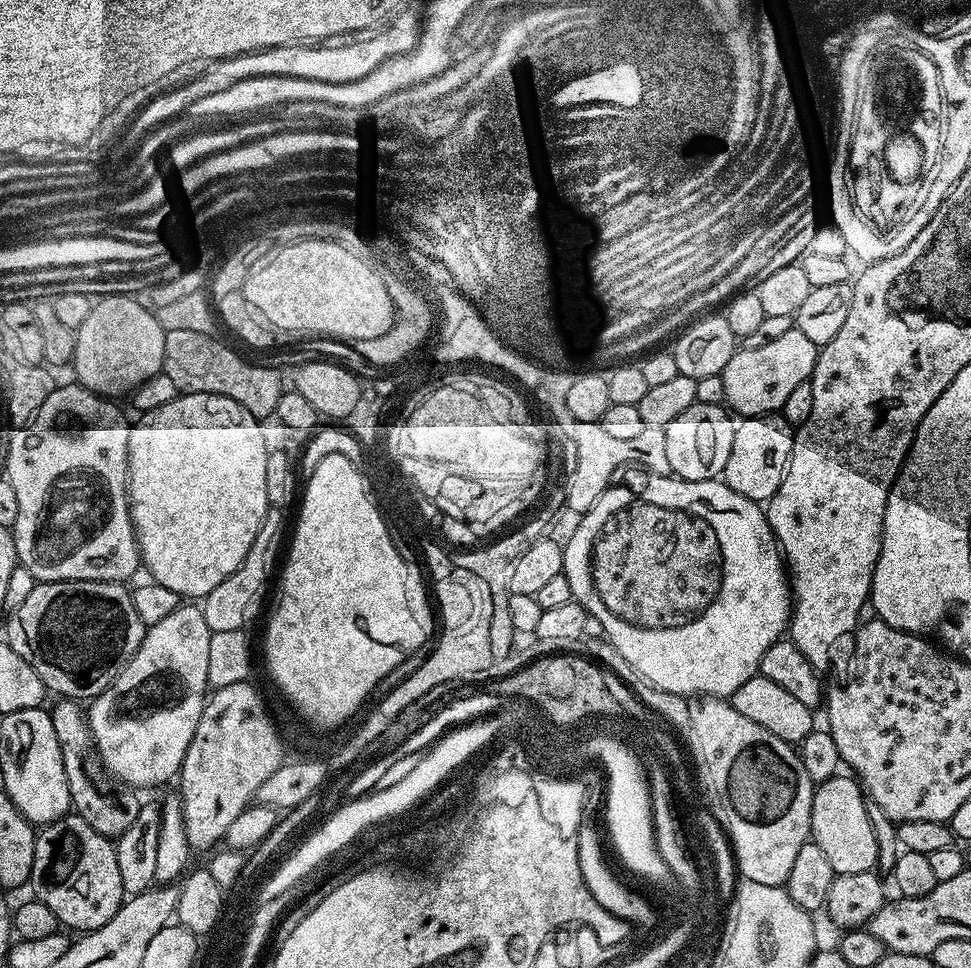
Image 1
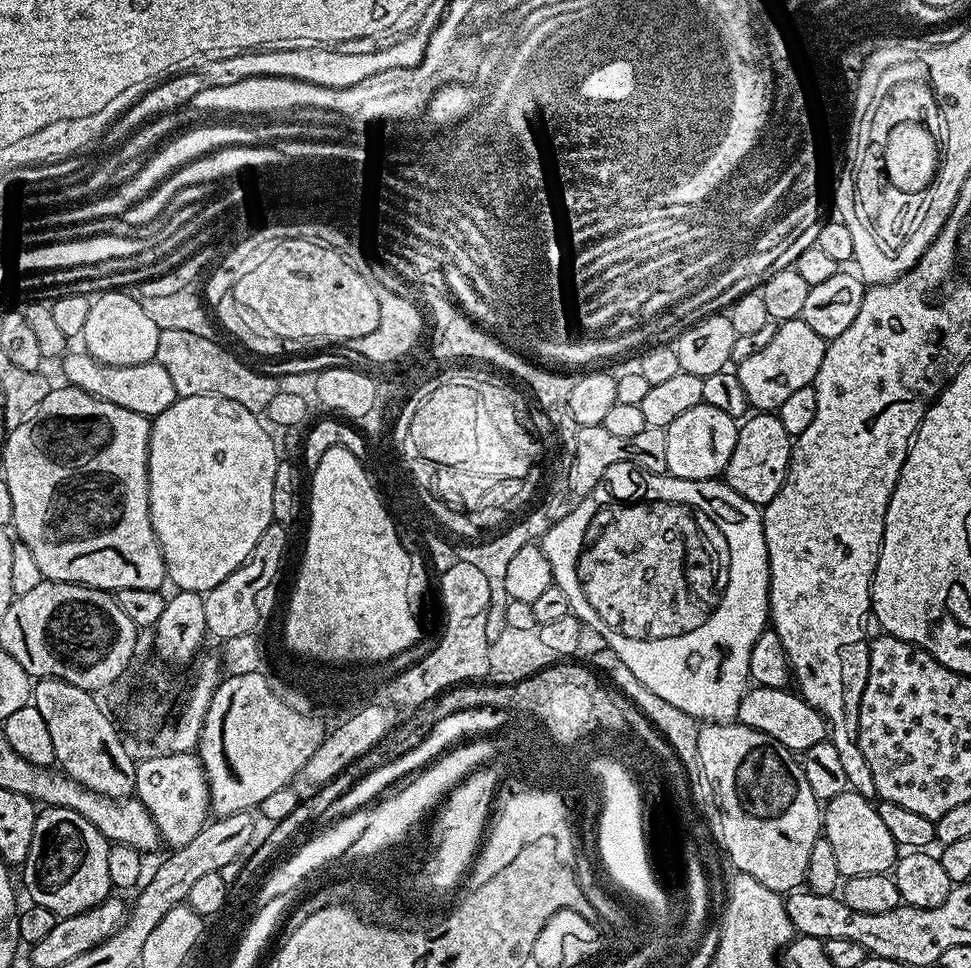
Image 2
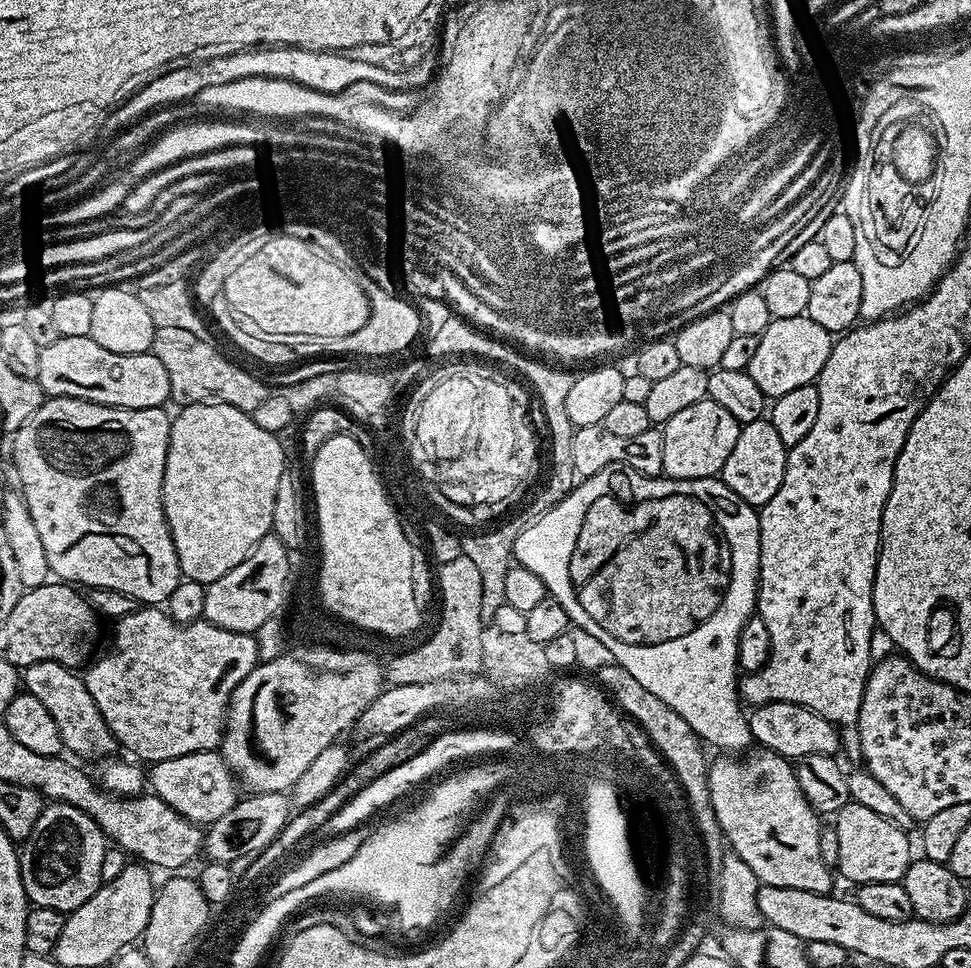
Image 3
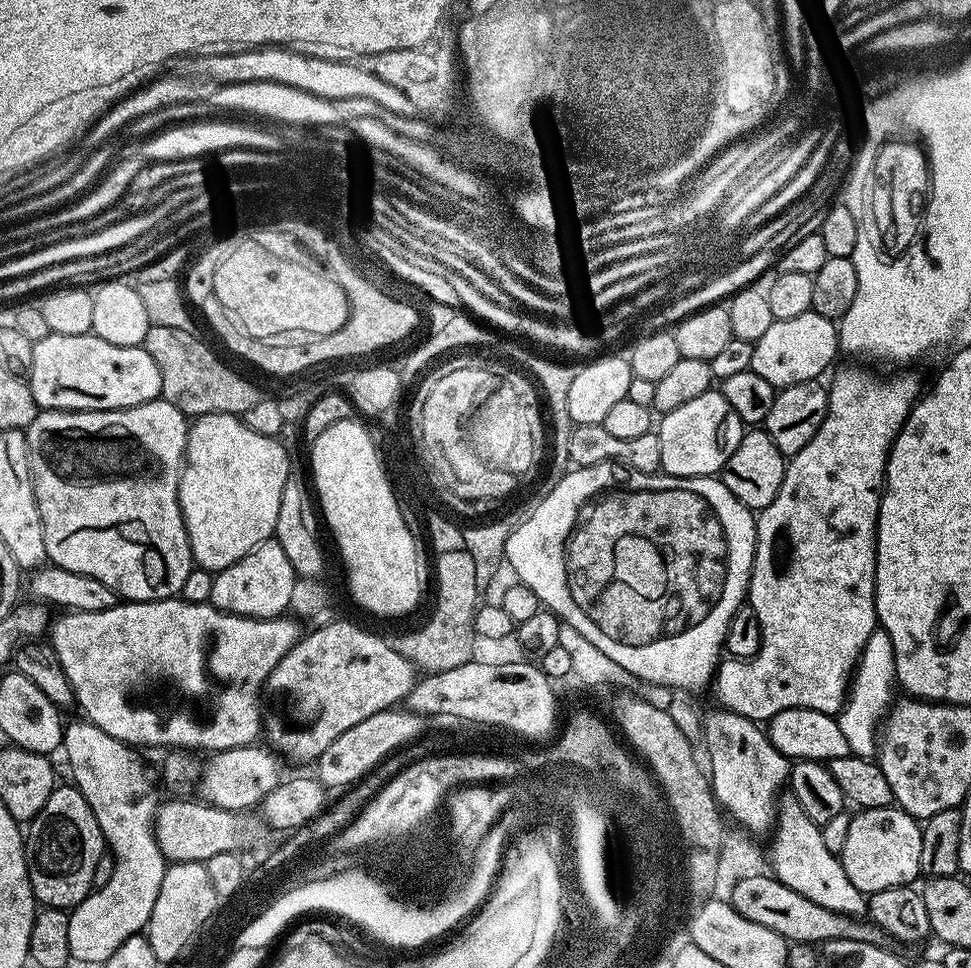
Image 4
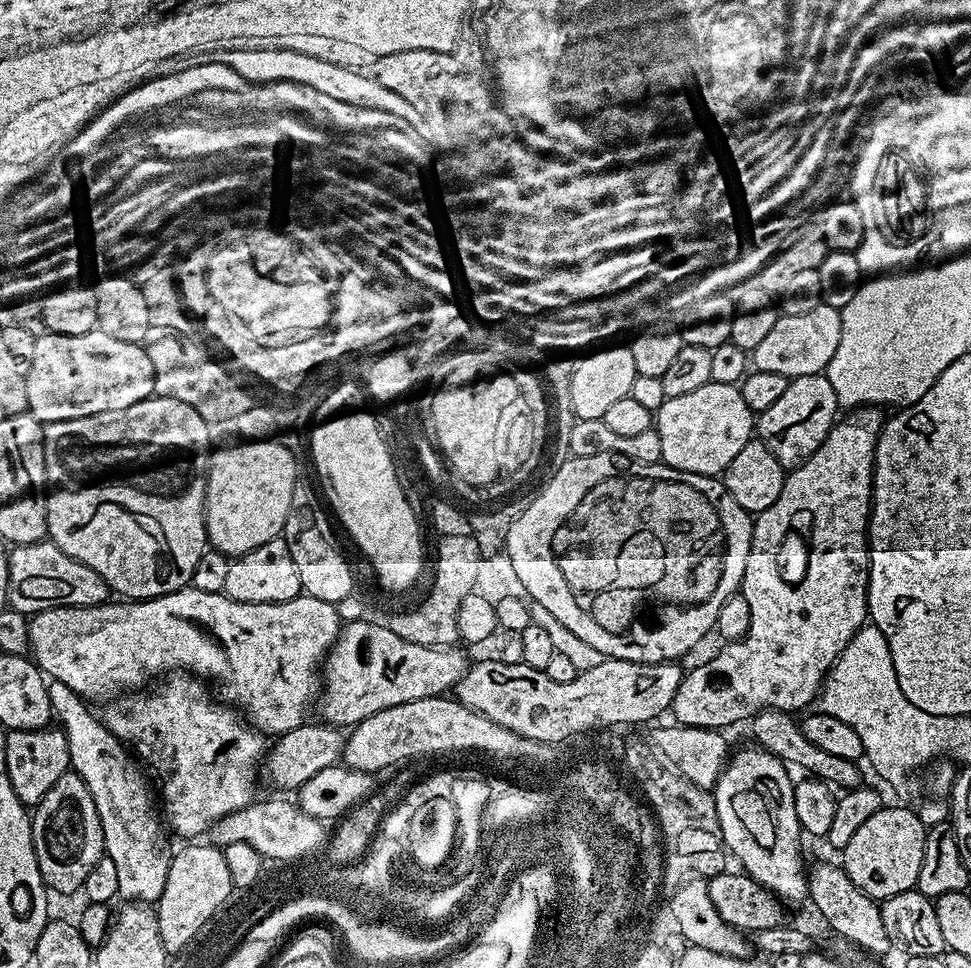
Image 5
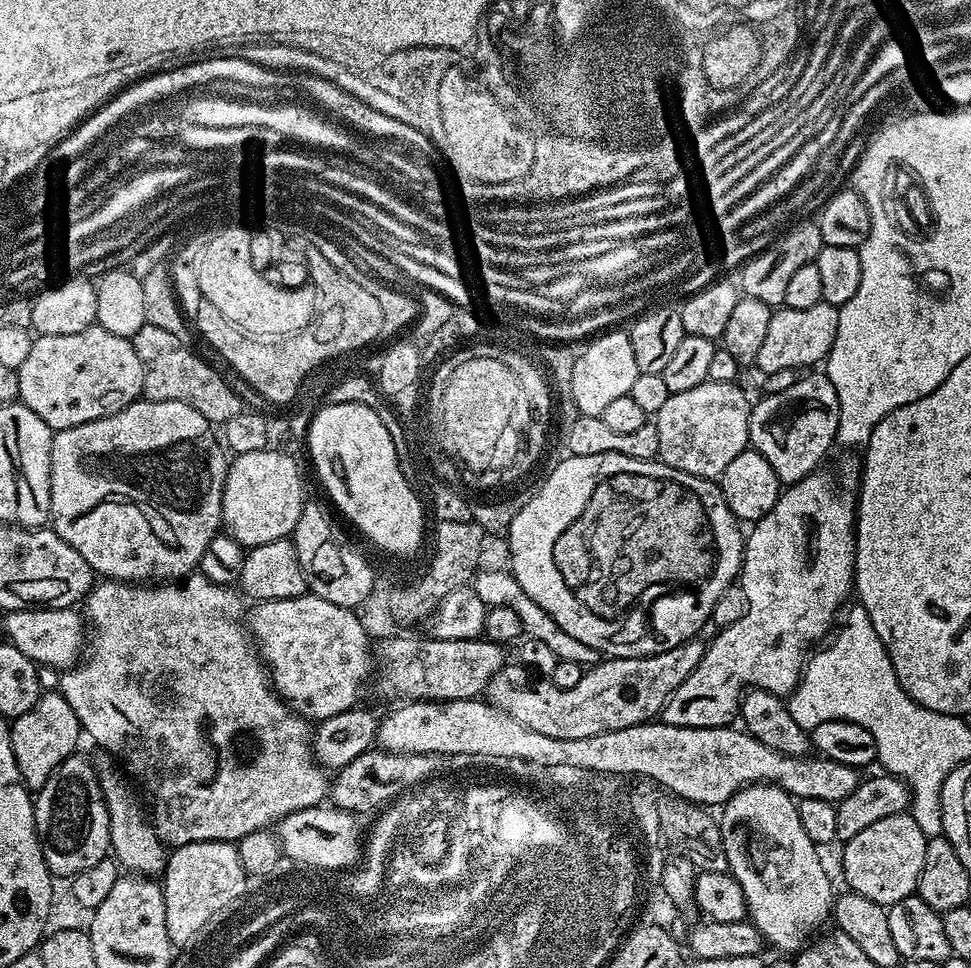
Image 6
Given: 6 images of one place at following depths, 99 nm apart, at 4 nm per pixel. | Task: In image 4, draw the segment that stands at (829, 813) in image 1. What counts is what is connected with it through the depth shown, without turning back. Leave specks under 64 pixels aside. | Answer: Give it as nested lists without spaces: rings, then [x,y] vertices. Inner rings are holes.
[[[895,806],[857,811],[852,816],[850,830],[846,830],[846,846],[842,846],[838,854],[846,870],[846,878],[850,878],[858,891],[865,894],[911,885],[912,879],[920,876],[921,827],[921,821]]]

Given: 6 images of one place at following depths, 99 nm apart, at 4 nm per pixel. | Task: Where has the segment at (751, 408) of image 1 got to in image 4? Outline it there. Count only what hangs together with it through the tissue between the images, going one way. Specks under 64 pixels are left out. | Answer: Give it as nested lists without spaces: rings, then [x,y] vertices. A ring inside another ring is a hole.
[[[811,310],[798,314],[798,318],[773,320],[770,330],[754,341],[752,349],[754,358],[751,370],[766,378],[775,390],[789,388],[798,382],[820,380],[838,353],[838,324]]]

